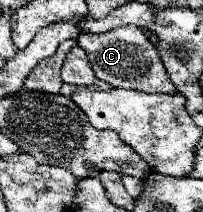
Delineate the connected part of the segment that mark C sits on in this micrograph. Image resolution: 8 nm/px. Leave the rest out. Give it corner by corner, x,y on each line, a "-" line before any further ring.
121,26
103,34
79,34
77,44
87,52
89,64
95,76
111,86
123,86
125,90
141,90
141,92
177,92
165,66
161,64
161,56
157,48
149,42
145,32
137,26

